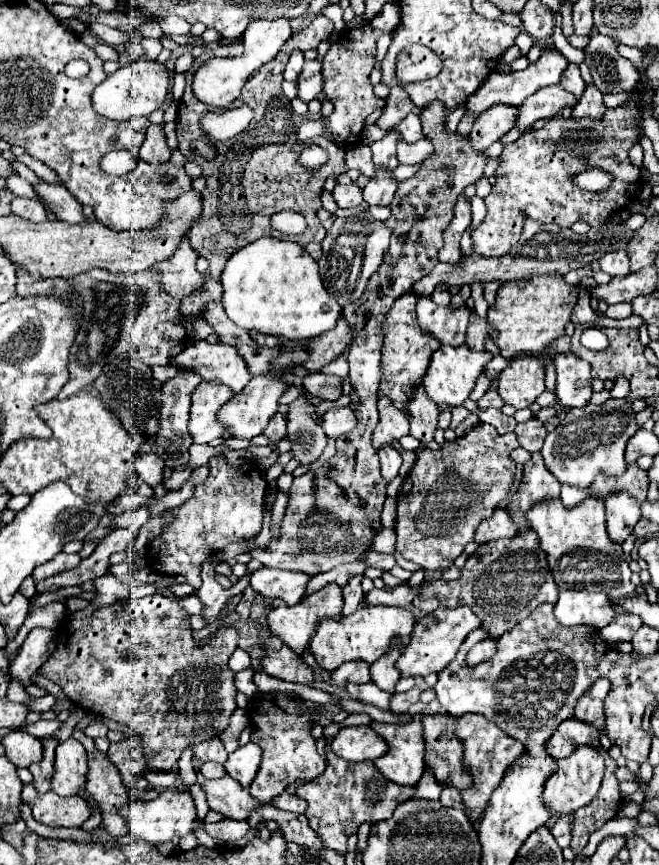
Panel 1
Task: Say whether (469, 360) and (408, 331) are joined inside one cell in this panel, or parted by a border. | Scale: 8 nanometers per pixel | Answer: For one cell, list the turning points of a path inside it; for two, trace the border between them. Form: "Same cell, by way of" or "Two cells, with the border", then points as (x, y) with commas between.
Two cells, with the border (420, 385), (421, 382), (423, 382), (424, 373), (427, 372), (428, 363), (431, 362), (432, 353), (435, 353), (436, 349), (439, 349), (441, 345)

